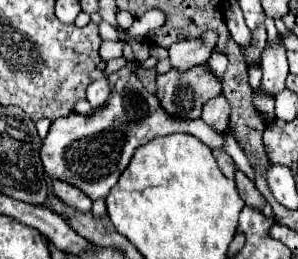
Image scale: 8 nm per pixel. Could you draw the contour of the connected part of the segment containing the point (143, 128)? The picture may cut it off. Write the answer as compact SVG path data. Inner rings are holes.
M128 68L110 74L108 80L112 84L112 98L108 98L108 104L104 104L104 108L94 110L90 116L74 114L52 122L40 150L44 170L50 178L66 180L70 186L82 190L90 200L98 200L106 198L116 186L118 178L128 168L136 148L154 140L156 136L188 132L192 136L198 136L210 148L222 148L222 134L216 134L200 118L190 122L172 120L160 106L158 98L150 94L138 76Z

